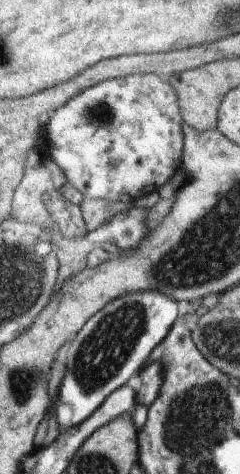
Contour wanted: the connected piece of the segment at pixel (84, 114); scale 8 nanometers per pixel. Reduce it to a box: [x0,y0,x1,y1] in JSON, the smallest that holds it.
[47,76,184,204]

